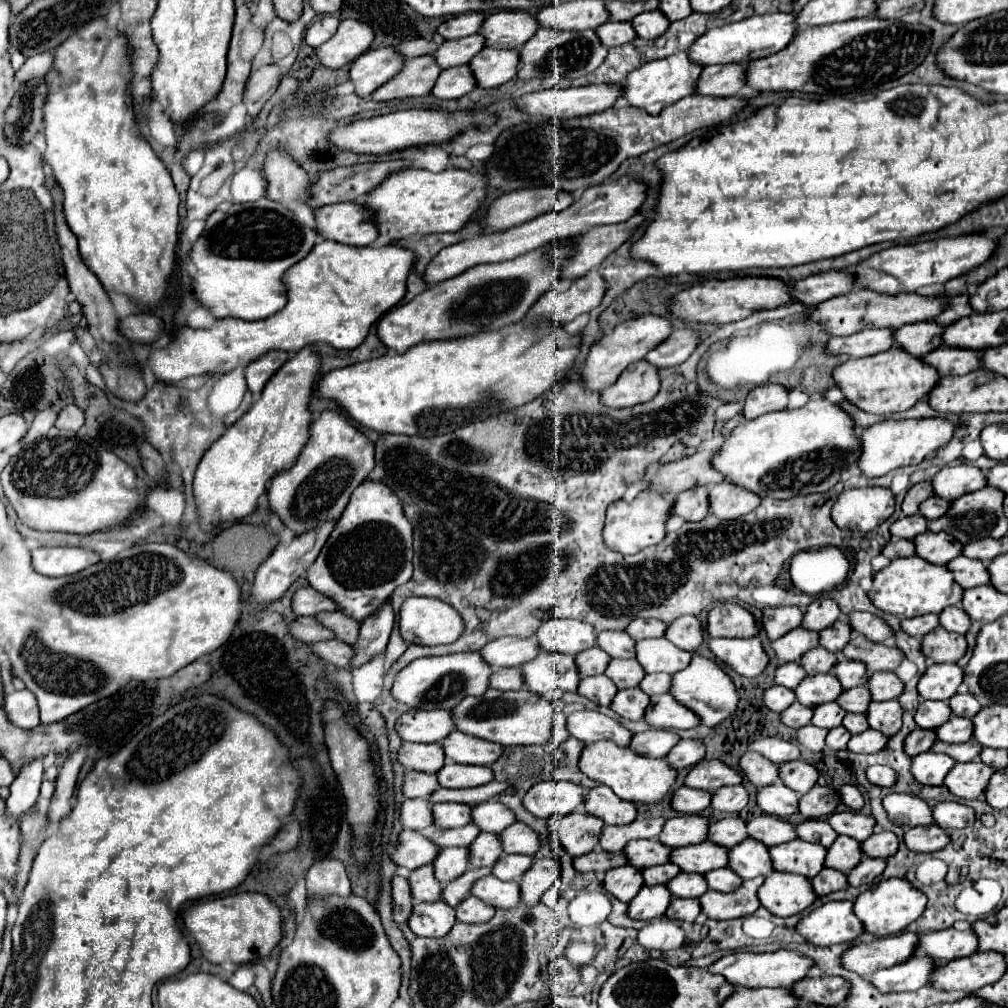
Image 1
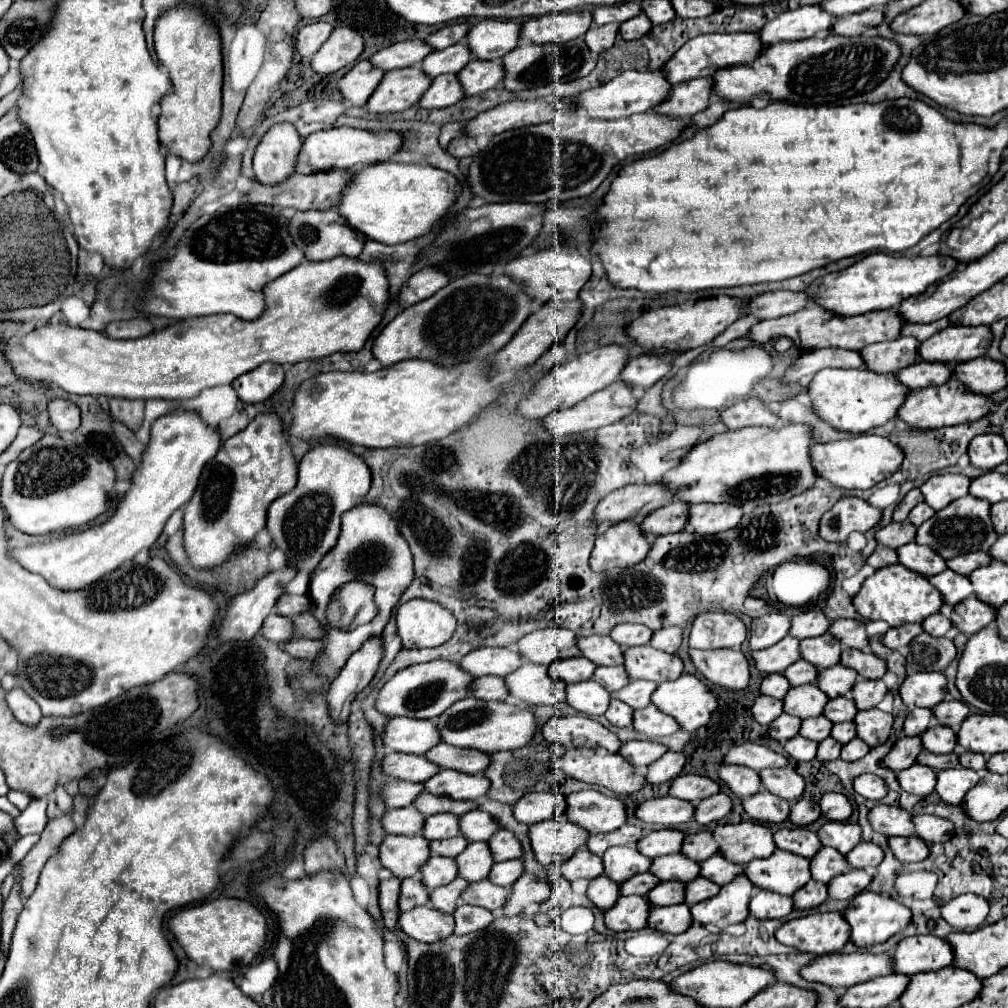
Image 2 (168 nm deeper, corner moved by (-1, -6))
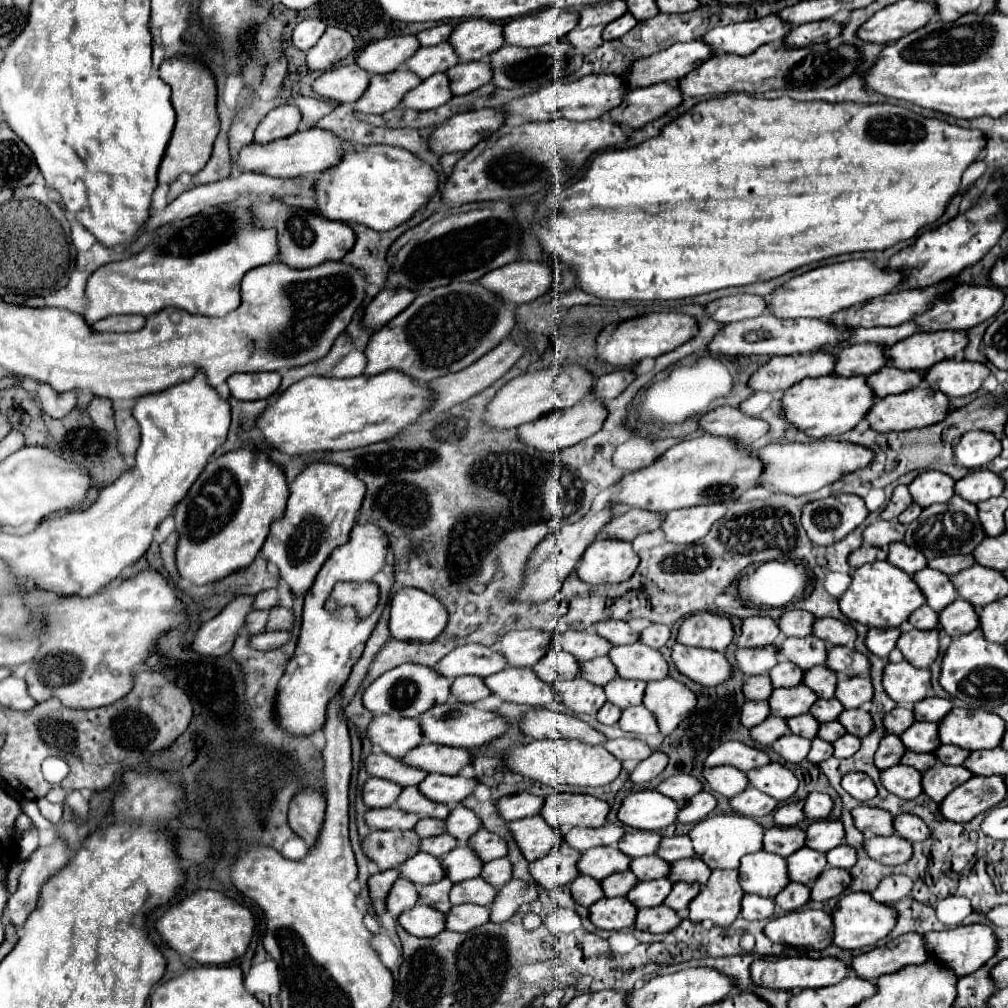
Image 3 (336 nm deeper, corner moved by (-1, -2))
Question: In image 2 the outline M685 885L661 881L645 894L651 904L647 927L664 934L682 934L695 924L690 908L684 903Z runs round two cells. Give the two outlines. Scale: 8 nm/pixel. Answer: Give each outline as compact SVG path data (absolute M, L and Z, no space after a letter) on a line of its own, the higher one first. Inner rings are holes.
M661 881L645 894L651 907L673 906L684 903L685 885L677 881Z
M686 903L651 907L647 927L664 934L682 934L695 924Z

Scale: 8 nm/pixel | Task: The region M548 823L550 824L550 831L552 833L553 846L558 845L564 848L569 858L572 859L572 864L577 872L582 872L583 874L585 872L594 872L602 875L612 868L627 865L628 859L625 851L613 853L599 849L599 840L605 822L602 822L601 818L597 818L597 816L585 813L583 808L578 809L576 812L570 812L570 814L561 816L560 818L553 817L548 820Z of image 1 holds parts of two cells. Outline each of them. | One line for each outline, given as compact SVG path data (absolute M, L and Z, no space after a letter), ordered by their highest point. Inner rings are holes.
M583 808L560 818L548 820L553 846L562 846L569 858L590 854L599 848L601 831L605 822L585 813Z
M596 849L590 854L572 857L572 864L577 872L594 872L602 875L612 868L626 866L628 863L625 851L622 852L605 852L603 849Z

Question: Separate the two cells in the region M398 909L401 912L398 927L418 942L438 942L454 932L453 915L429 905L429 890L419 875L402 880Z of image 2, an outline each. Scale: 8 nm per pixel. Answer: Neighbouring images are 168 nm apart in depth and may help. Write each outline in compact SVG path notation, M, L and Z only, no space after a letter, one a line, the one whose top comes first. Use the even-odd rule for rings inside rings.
M419 875L402 880L400 897L398 897L400 912L407 912L425 904L429 904L429 890L422 884Z
M429 904L400 913L398 927L423 943L433 943L447 938L454 932L453 915L439 912Z

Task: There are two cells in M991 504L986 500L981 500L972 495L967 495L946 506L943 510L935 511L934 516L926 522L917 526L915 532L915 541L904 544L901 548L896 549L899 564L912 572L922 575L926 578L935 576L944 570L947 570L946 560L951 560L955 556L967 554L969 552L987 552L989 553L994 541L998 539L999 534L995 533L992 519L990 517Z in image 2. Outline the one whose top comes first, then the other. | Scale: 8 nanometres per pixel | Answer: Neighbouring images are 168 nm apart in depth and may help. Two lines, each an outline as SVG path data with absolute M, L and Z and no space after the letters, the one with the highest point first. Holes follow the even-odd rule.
M967 495L946 506L943 510L935 511L934 516L930 517L926 522L917 526L915 532L915 541L923 545L923 547L931 548L931 551L939 554L944 561L951 560L955 556L967 554L969 552L987 552L989 553L994 541L998 539L999 534L995 533L992 519L990 517L991 504L986 500L981 500L972 495Z
M916 541L904 544L896 549L899 564L926 578L947 570L946 561L929 547L923 547Z

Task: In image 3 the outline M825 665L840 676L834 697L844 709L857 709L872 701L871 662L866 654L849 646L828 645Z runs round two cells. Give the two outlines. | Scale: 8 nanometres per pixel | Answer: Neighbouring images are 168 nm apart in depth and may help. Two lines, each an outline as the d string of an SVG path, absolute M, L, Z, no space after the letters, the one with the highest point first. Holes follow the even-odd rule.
M828 645L826 667L835 675L871 677L871 662L868 656L849 646Z
M840 676L836 685L834 697L840 700L844 709L857 709L872 701L874 687L869 676L845 677Z

